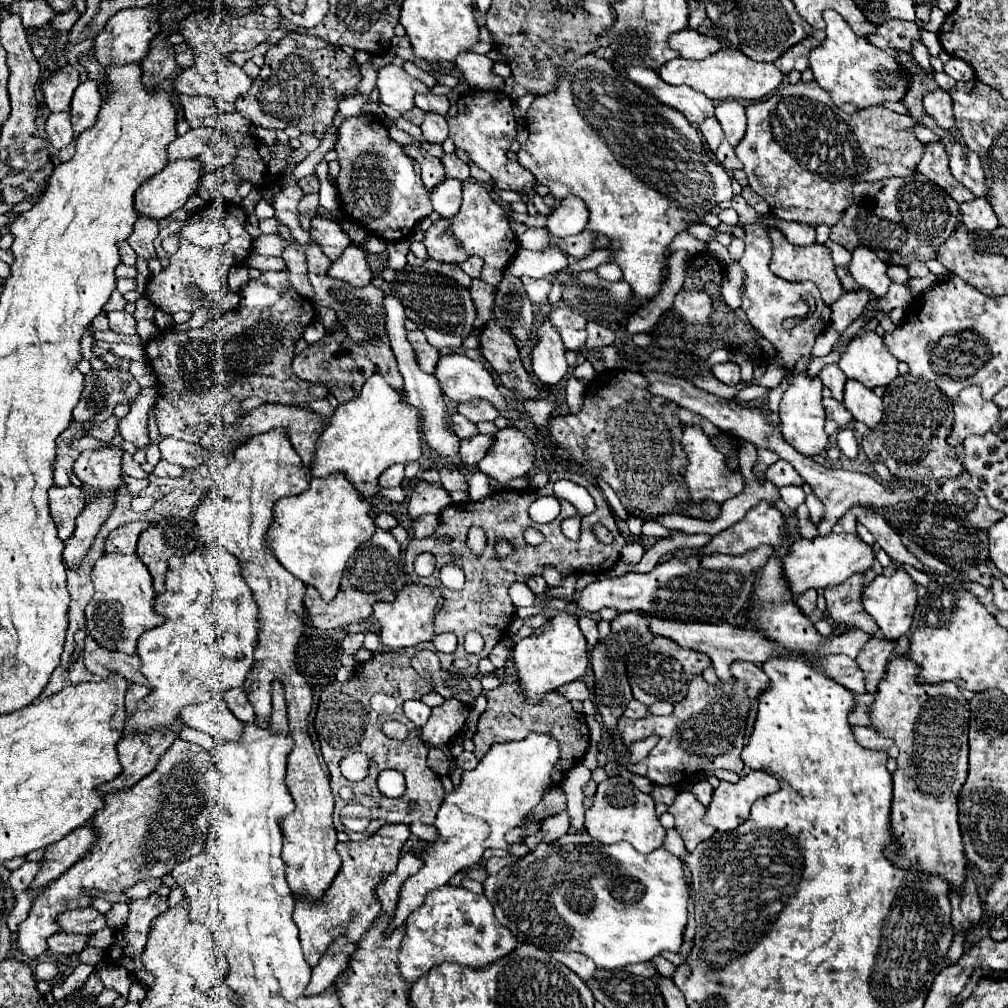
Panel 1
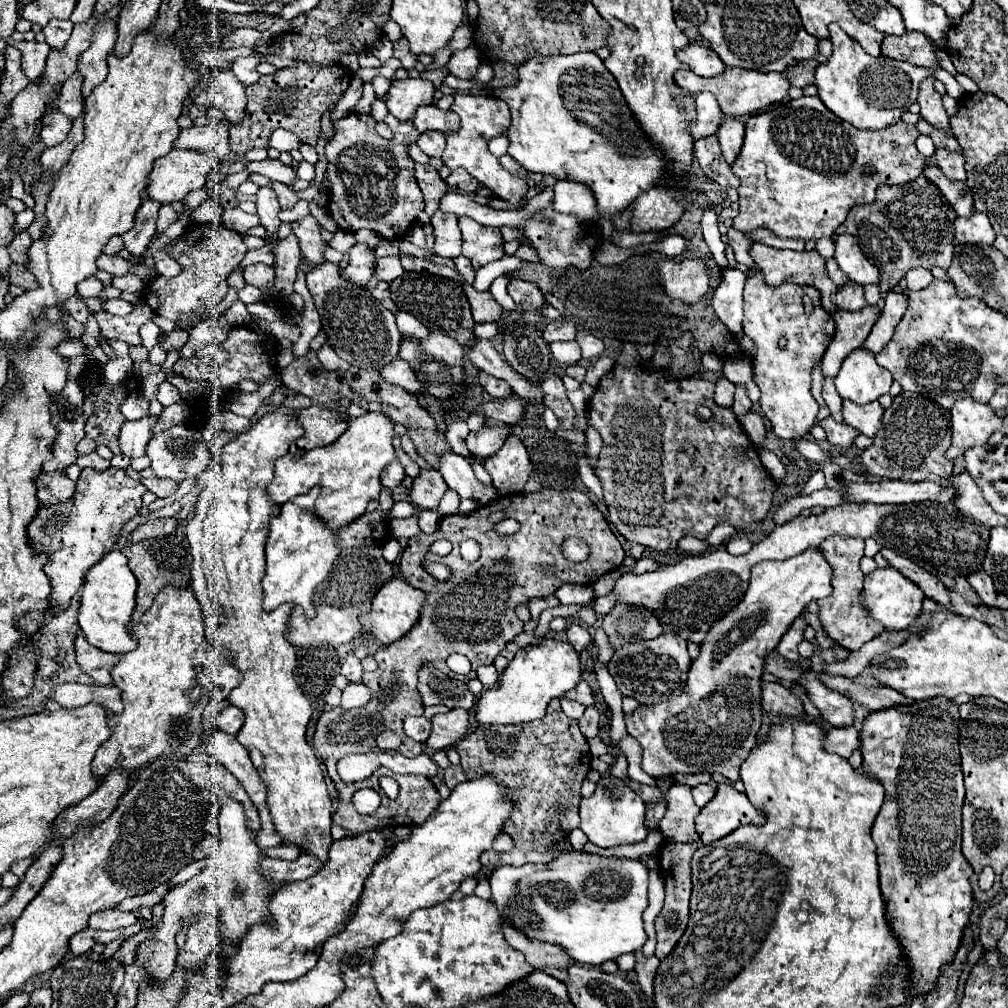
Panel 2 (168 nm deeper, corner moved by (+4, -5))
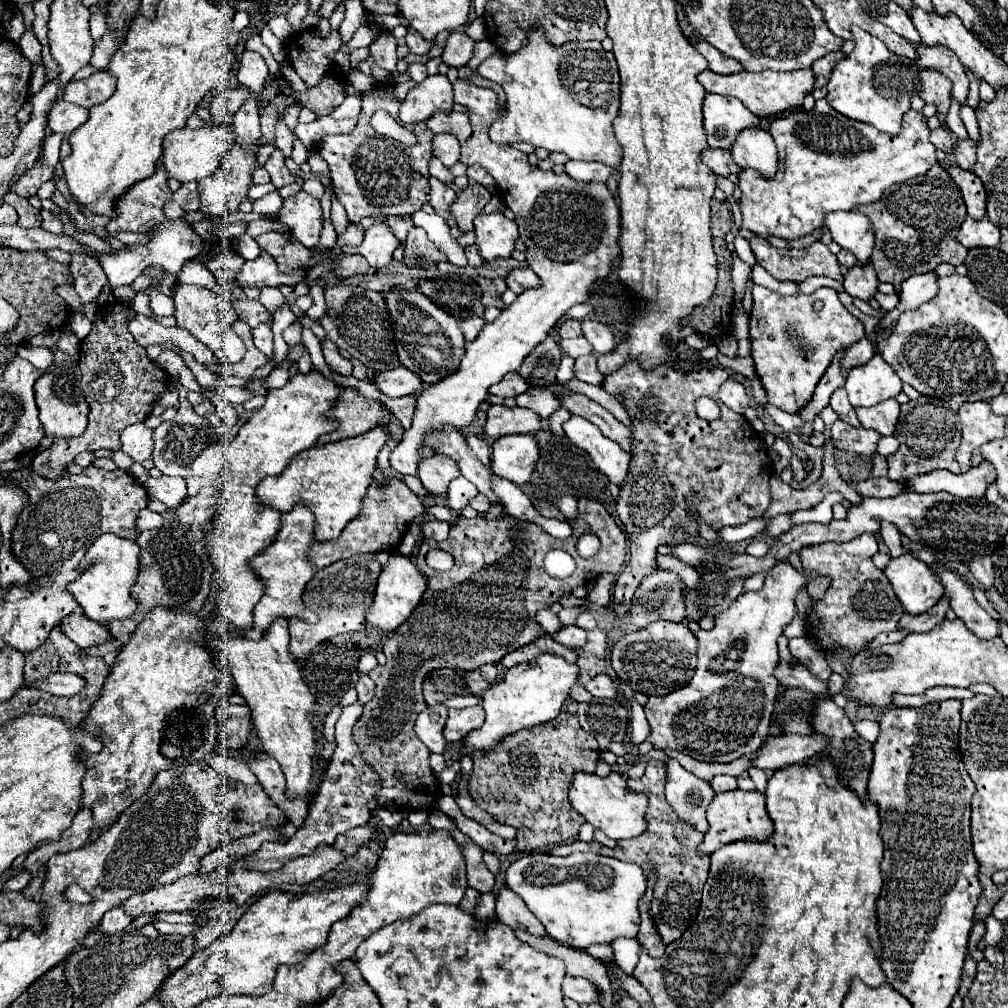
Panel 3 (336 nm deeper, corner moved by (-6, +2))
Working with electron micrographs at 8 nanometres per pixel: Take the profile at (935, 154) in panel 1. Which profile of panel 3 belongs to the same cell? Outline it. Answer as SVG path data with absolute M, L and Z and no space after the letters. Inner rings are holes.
M948 167L948 173L962 191L968 215L972 219L982 219L986 215L986 193L982 181L972 171L964 171L958 167Z

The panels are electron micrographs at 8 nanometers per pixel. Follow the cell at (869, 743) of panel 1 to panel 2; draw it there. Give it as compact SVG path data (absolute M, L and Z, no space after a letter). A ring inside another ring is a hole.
M846 726L846 728L830 728L826 740L824 740L824 748L828 752L834 752L842 758L850 758L854 750L860 748L860 738L858 738L858 730L854 726Z

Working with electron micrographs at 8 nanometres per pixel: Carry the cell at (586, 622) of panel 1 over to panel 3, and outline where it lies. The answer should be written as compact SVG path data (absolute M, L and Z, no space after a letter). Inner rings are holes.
M570 625L570 627L564 627L562 631L554 633L552 639L560 645L566 645L570 649L580 649L586 645L586 631L576 627L576 625Z

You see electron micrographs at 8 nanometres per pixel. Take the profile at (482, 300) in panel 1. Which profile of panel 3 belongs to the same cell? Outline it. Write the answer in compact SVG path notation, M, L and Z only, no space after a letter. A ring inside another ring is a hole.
M478 277L476 281L482 287L482 303L486 307L494 305L498 309L504 309L504 303L500 301L500 295L506 291L504 279L484 279L484 277Z

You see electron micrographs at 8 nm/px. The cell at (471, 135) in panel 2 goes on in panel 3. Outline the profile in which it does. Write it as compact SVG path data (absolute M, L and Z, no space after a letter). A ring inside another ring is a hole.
M458 79L454 83L454 101L460 105L466 105L470 109L470 125L472 125L472 137L462 143L462 157L460 161L466 165L482 165L498 183L500 193L508 209L516 215L516 223L520 229L520 239L526 245L526 263L530 269L540 277L540 287L528 289L516 297L512 305L508 305L500 317L492 323L486 323L484 329L478 333L478 337L470 343L466 343L466 351L460 363L460 369L452 373L450 377L444 377L444 381L424 387L424 391L416 399L414 419L412 427L404 431L402 441L394 447L390 455L390 465L400 475L414 475L416 477L416 463L420 459L420 449L424 445L424 437L432 431L444 431L446 427L464 429L474 421L474 415L480 407L480 403L486 399L490 385L498 383L506 373L518 371L522 361L528 357L528 351L532 351L538 343L542 343L552 327L562 319L562 315L578 305L586 303L590 297L590 285L598 279L606 279L612 271L612 261L620 255L618 249L618 235L620 235L620 211L616 197L608 191L606 183L582 183L572 181L566 173L556 175L554 171L542 171L538 167L532 167L528 161L528 155L522 151L510 147L510 145L498 145L490 141L488 129L492 121L500 115L498 111L498 97L492 89L478 87L472 81Z

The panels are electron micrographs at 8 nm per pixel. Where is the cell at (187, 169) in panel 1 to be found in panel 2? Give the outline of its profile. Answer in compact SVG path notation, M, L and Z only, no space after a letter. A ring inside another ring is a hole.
M170 150L170 154L166 154L164 158L158 158L154 162L154 168L150 172L150 182L146 186L146 194L150 200L158 202L158 204L172 204L182 200L188 192L204 188L206 180L208 180L208 172L218 164L218 160L214 158L214 154L206 154L206 152L192 152L192 150Z

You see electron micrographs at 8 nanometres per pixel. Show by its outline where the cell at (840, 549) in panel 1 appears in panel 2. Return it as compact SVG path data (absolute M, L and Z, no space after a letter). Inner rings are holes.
M808 548L806 552L782 562L764 560L752 568L750 586L742 602L710 628L708 638L700 646L700 656L690 666L682 696L664 700L654 706L640 706L638 710L625 715L628 734L644 748L642 770L646 774L650 774L652 778L664 778L676 774L690 776L700 772L708 774L718 772L734 782L740 778L740 764L748 758L750 748L754 748L756 734L762 722L760 676L764 672L764 656L766 652L778 646L782 634L790 628L794 618L798 618L798 614L810 604L810 600L820 600L830 596L832 592L830 580L832 580L832 568L830 564L826 564L820 548Z

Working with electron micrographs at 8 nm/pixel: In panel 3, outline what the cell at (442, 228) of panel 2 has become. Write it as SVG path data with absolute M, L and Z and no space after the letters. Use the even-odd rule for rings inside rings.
M480 183L468 185L458 195L458 199L452 203L452 213L454 213L456 223L458 223L458 227L460 227L462 233L468 233L468 231L474 229L472 221L474 221L474 217L482 211L482 207L488 201L490 201L490 193Z

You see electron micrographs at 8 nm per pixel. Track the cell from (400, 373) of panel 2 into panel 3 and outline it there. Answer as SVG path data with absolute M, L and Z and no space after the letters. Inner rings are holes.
M396 367L384 373L378 373L374 377L374 385L380 389L380 393L388 395L388 397L404 397L416 391L424 389L424 383L406 367Z

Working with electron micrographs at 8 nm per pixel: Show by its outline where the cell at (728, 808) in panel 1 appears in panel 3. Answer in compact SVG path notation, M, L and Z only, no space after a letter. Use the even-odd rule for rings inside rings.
M734 789L734 791L726 791L726 793L718 793L708 811L706 811L706 819L708 819L708 833L704 835L704 841L700 843L700 853L710 855L712 851L734 843L734 841L742 841L742 839L750 839L750 841L766 841L766 837L770 837L774 833L774 823L770 821L768 813L766 813L766 797L758 791L742 791L742 789Z

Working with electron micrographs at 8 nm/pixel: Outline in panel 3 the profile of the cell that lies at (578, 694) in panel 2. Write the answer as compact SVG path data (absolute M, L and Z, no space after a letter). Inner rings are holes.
M606 673L602 675L596 675L588 685L586 689L594 695L594 697L610 697L610 699L616 699L618 697L618 687L614 685L614 679Z

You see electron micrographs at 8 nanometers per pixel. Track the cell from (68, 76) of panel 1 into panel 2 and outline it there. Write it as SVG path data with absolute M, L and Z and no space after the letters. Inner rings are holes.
M74 72L74 76L70 76L70 80L66 80L66 84L60 88L56 104L58 104L60 112L68 118L76 118L84 108L80 88L82 88L82 74L80 72Z

